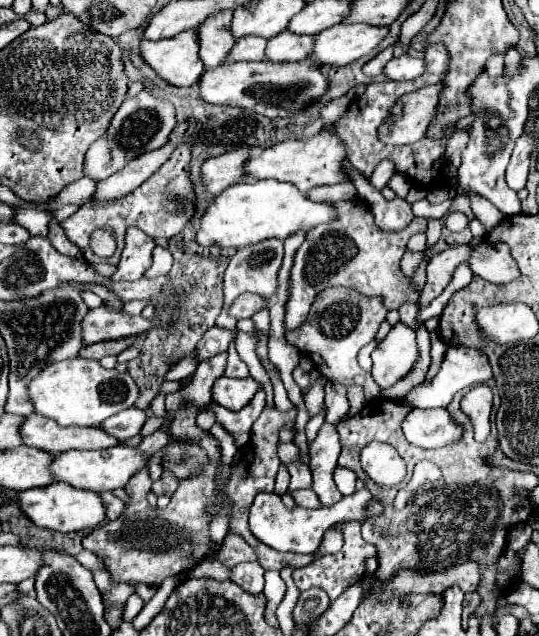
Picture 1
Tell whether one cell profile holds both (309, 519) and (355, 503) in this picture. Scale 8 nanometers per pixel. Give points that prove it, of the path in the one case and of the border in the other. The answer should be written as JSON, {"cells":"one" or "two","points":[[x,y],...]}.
{"cells":"one","points":[[332,515]]}

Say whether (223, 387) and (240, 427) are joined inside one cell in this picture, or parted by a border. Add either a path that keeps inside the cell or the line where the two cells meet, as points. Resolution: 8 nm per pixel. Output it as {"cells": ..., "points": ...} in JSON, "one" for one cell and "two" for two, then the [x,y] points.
{"cells":"two","points":[[212,402],[228,410],[238,411],[250,404],[259,391],[263,391]]}

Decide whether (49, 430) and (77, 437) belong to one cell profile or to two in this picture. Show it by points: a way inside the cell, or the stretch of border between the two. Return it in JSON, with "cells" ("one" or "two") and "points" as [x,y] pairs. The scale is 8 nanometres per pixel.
{"cells":"one","points":[[64,438]]}

